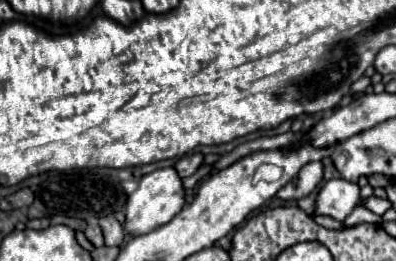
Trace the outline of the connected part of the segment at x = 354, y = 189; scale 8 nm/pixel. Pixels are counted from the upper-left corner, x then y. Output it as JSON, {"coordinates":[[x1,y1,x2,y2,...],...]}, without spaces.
{"coordinates":[[343,178,329,180,317,194,315,214,331,216,335,220,345,220,353,208,359,204,359,186]]}

